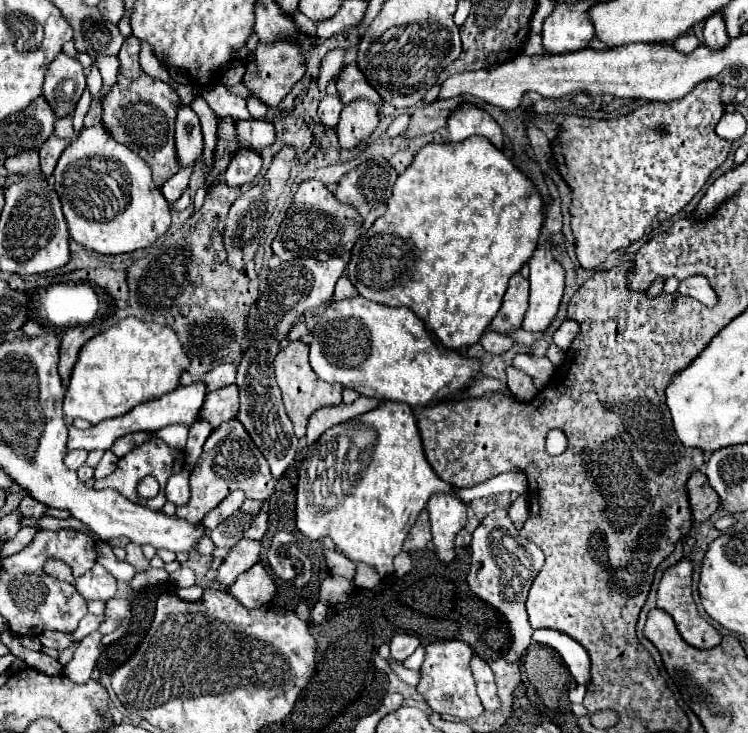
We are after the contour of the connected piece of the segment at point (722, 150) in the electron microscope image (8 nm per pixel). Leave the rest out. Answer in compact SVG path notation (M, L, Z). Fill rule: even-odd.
M709 79L709 81L703 81L699 83L689 95L685 95L683 99L679 101L671 101L671 103L647 103L647 105L641 105L637 107L635 111L631 111L629 115L623 115L623 117L617 117L617 119L591 119L591 117L577 117L577 115L569 115L563 123L561 123L561 135L551 143L551 151L553 151L553 157L557 161L557 167L559 167L559 173L561 177L567 181L569 189L573 191L573 203L571 203L571 229L573 229L573 235L575 235L575 251L577 251L577 259L581 263L581 267L585 269L595 269L599 267L607 255L611 251L617 251L617 249L623 249L623 247L629 247L631 243L639 241L641 237L649 235L651 231L655 231L663 221L671 219L673 215L677 215L699 191L701 187L705 185L705 181L709 179L709 175L727 159L727 153L731 149L731 141L727 139L721 139L717 133L715 133L715 125L719 123L723 115L723 101L721 101L721 83L715 81L715 79Z

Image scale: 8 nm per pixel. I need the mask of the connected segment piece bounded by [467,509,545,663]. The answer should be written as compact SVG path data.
M495 509L491 511L481 525L473 531L473 539L471 539L471 569L467 575L467 583L471 587L471 591L475 595L479 595L483 601L487 601L489 605L493 605L509 623L511 635L513 635L513 643L505 655L507 661L517 661L525 649L531 643L531 625L527 621L527 611L525 611L525 599L529 595L531 583L537 577L537 573L543 567L543 551L535 545L527 547L531 543L525 543L523 539L519 539L519 533L513 525L513 521L509 519L505 509Z

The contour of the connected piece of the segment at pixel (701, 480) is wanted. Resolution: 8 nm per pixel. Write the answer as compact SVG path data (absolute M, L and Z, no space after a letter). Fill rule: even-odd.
M695 471L687 481L689 503L695 521L707 521L721 505L719 495L711 489L707 477L701 471Z

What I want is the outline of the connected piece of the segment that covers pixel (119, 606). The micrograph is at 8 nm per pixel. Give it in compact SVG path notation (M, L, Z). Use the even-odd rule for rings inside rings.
M109 599L105 613L107 621L103 621L99 627L99 632L103 635L110 634L111 631L115 631L117 625L131 619L131 603L127 599Z

